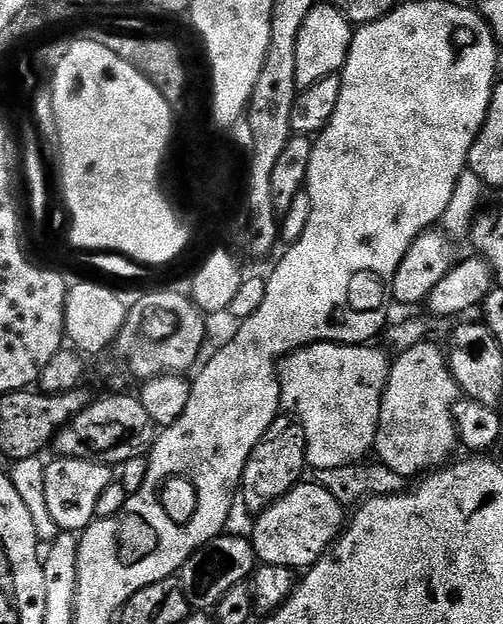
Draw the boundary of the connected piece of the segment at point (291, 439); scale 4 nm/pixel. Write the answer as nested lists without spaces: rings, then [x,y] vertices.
[[[279,416],[254,446],[253,453],[245,463],[239,490],[241,503],[244,503],[253,515],[258,515],[271,503],[287,495],[304,478],[303,473],[307,471],[306,456],[307,446],[299,424],[290,416]]]

